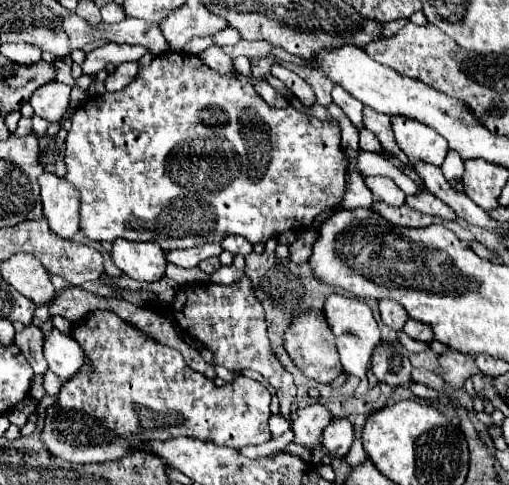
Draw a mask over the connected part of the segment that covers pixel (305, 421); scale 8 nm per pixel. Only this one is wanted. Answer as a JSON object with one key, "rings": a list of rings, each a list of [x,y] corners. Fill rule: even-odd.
{"rings":[[[309,405],[297,411],[297,417],[291,425],[295,431],[297,445],[309,445],[313,449],[313,463],[321,463],[321,449],[317,449],[317,441],[321,441],[323,429],[329,425],[331,413],[323,405]]]}

